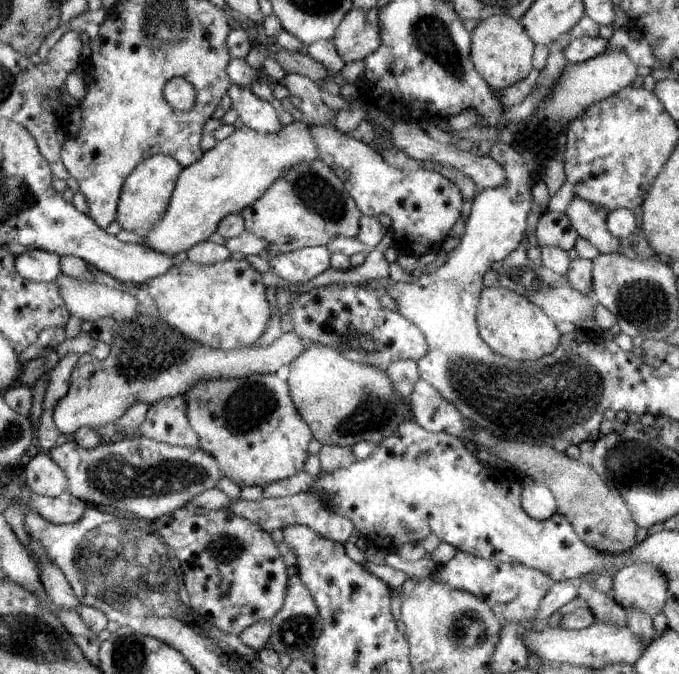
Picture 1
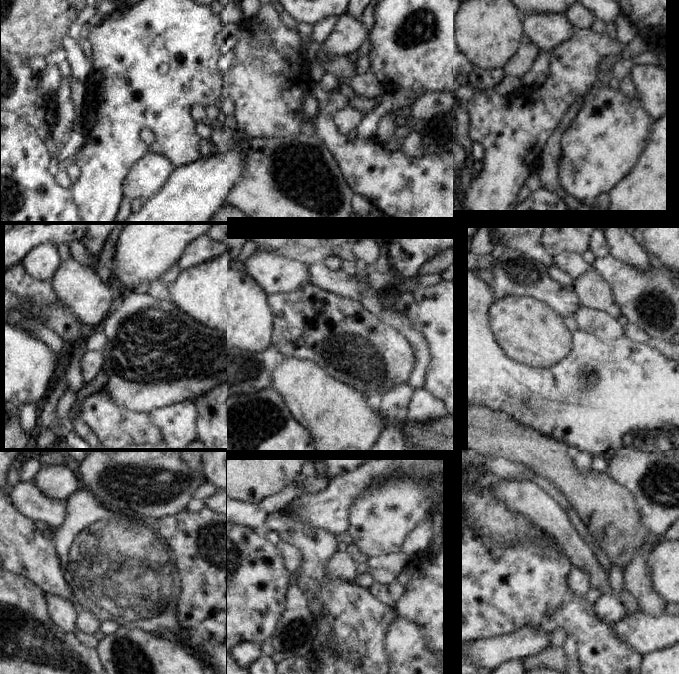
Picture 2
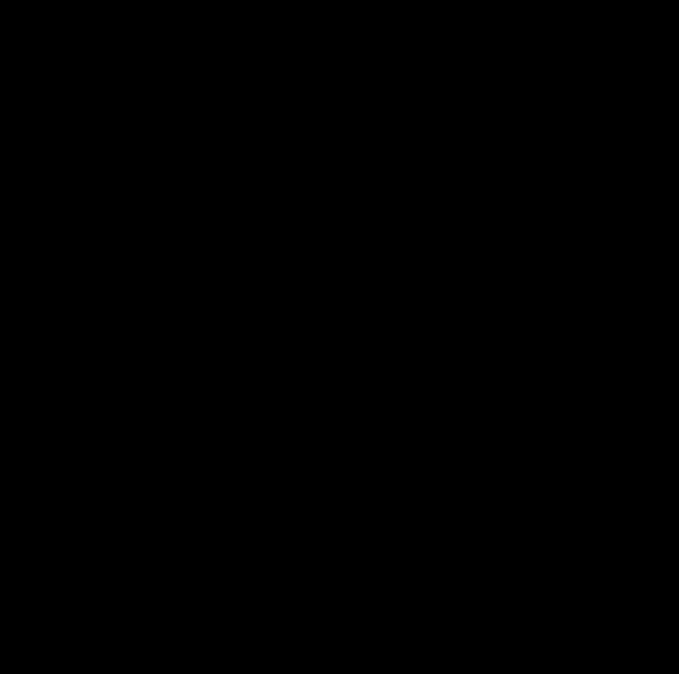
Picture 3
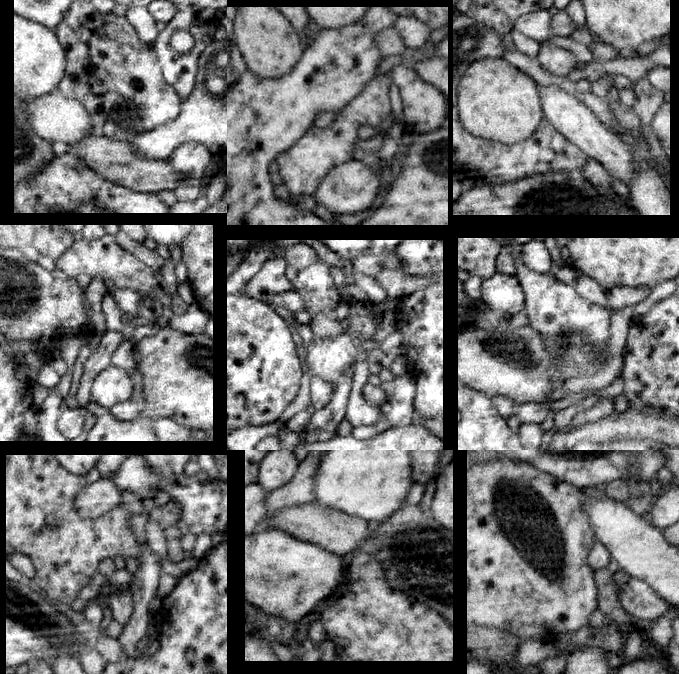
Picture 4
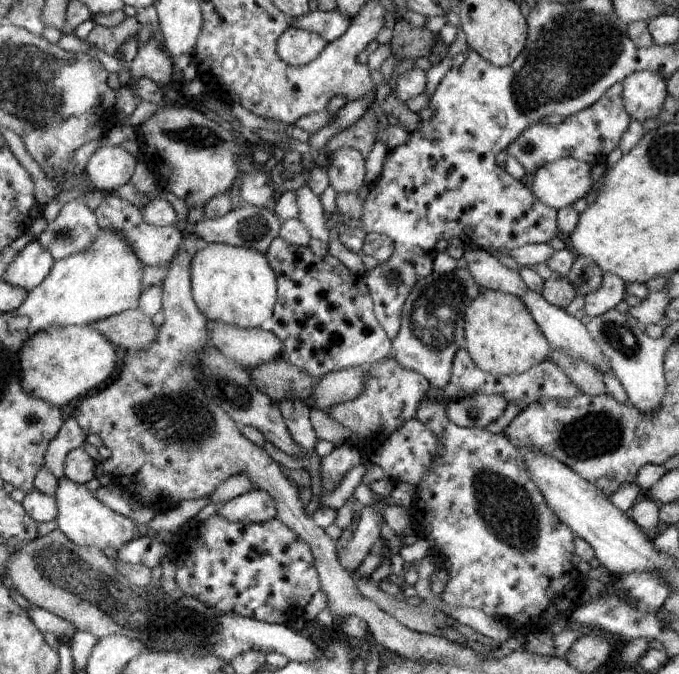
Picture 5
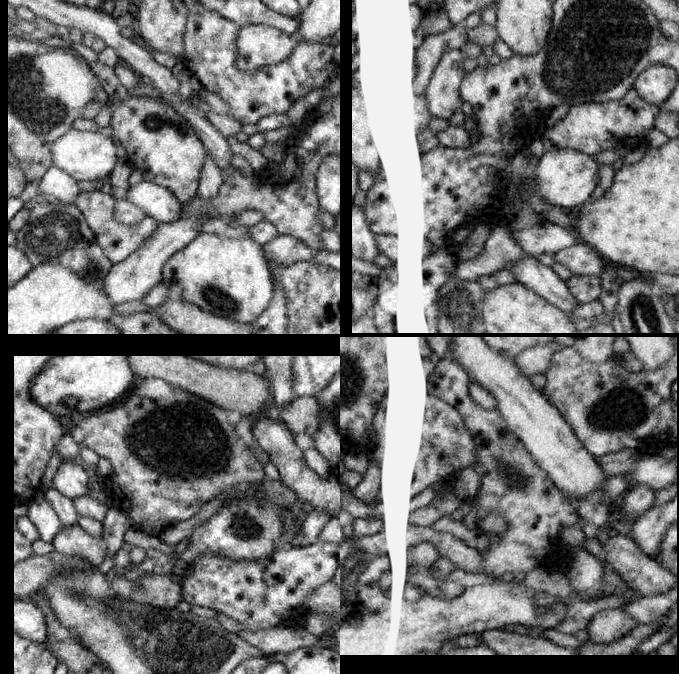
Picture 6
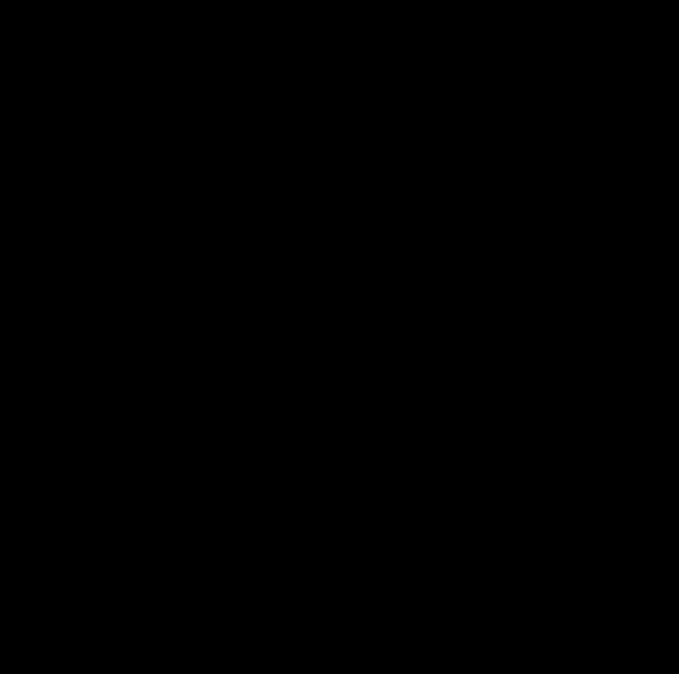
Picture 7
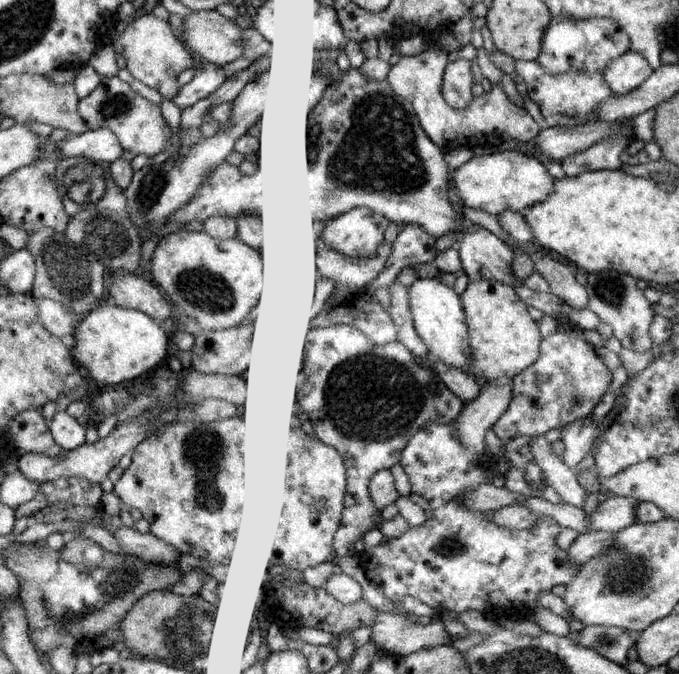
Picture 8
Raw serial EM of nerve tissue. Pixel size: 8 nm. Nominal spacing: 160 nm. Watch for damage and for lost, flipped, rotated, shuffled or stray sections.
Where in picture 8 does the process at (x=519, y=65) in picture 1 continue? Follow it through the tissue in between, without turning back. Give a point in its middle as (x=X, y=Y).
(x=517, y=19)

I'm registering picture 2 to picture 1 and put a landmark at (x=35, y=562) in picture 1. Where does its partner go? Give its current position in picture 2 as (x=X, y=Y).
(x=34, y=565)

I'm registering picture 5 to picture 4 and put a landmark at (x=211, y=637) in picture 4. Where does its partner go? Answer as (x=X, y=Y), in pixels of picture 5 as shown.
(x=431, y=182)

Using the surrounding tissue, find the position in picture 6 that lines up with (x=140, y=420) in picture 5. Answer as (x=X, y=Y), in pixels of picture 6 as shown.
(x=133, y=439)

